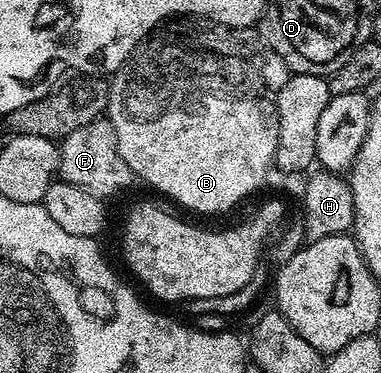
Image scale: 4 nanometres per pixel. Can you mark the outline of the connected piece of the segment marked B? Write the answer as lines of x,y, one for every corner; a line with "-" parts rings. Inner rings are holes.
207,19
172,21
170,24
156,29
154,32
148,34
146,38
140,41
139,45
136,46
132,54
129,55
125,61
123,61
121,68
116,70
114,74
110,75
109,85
107,87
107,91
109,92
109,100
107,101
107,112
105,116
111,121
113,126
113,132
115,133
115,140
117,142
117,152
121,152
121,160
125,160
125,164
129,164
132,175
134,175
138,181
140,178
141,181
148,182
153,189
160,190
160,192
163,194
168,194
173,201
180,202
185,209
196,210
196,212
199,214
223,214
226,212
226,210
233,209
234,206
242,200
242,198
249,197
250,194
253,193
254,190
266,180
267,173
269,173
270,170
273,170
273,167
275,166
275,153
277,152
277,140
279,139
279,118
275,114
275,98
267,98
267,90
251,90
251,80
249,80
249,76
243,76
243,74
245,74
245,62
241,62
241,64
239,64
239,60
237,60
237,58
233,56
233,52
231,52
231,46
227,46
227,42
229,42
229,40
225,40
225,38
223,38
223,30
228,30
228,28
229,26
227,25
217,24
216,21
209,21

